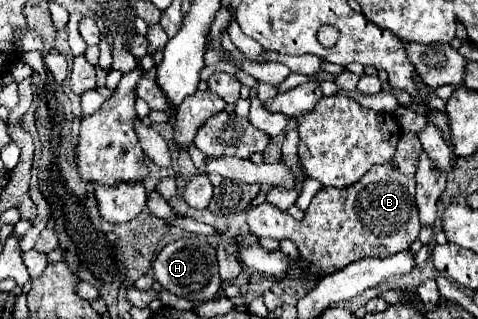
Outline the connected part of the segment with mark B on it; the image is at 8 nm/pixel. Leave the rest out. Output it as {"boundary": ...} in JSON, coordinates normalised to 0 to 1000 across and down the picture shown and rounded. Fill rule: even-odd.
{"boundary":[[[847,414],[826,489],[793,520],[780,520],[751,571],[726,589],[672,589],[638,658],[634,690],[617,690],[600,658],[550,633],[517,658],[517,702],[538,746],[609,752],[626,777],[630,815],[663,865],[663,878],[722,840],[738,815],[764,803],[810,809],[851,784],[877,740],[881,696],[868,639],[868,533],[885,464],[872,420]]]}

